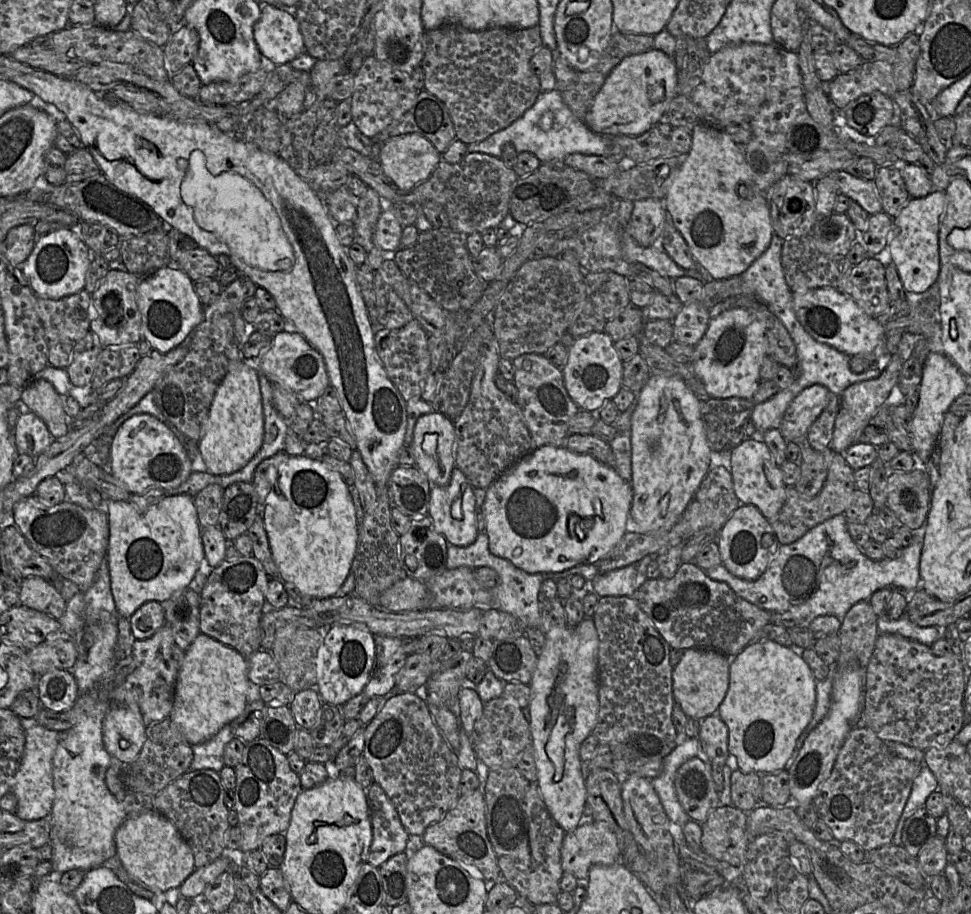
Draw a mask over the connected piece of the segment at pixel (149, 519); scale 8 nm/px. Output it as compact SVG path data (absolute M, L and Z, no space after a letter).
M165 494L144 512L139 512L128 500L107 501L109 539L106 558L119 617L129 619L148 601L166 602L194 579L205 553L193 497Z

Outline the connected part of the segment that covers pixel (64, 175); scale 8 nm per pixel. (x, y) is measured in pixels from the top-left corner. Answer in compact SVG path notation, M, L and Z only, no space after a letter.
M82 147L67 154L64 169L46 170L43 180L49 185L73 184L102 175L102 170L90 152Z

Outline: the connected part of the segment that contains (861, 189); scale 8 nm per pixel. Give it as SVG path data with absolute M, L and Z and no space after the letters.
M844 170L827 174L838 186L839 194L848 196L870 215L882 211L882 205L874 180L857 178Z

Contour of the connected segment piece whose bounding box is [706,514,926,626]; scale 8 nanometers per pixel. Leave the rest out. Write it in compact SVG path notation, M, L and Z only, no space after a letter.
M838 514L813 527L797 541L780 545L765 572L756 580L739 578L731 574L723 564L708 569L707 575L713 580L727 583L738 596L761 609L771 613L781 613L783 616L792 616L792 621L795 621L797 626L809 626L816 617L828 614L834 615L842 621L854 604L869 601L874 592L885 587L907 591L909 595L920 588L919 567L926 522L914 530L911 545L904 547L899 557L884 558L881 561L873 561L862 552L861 548L852 540L847 523L845 515Z

